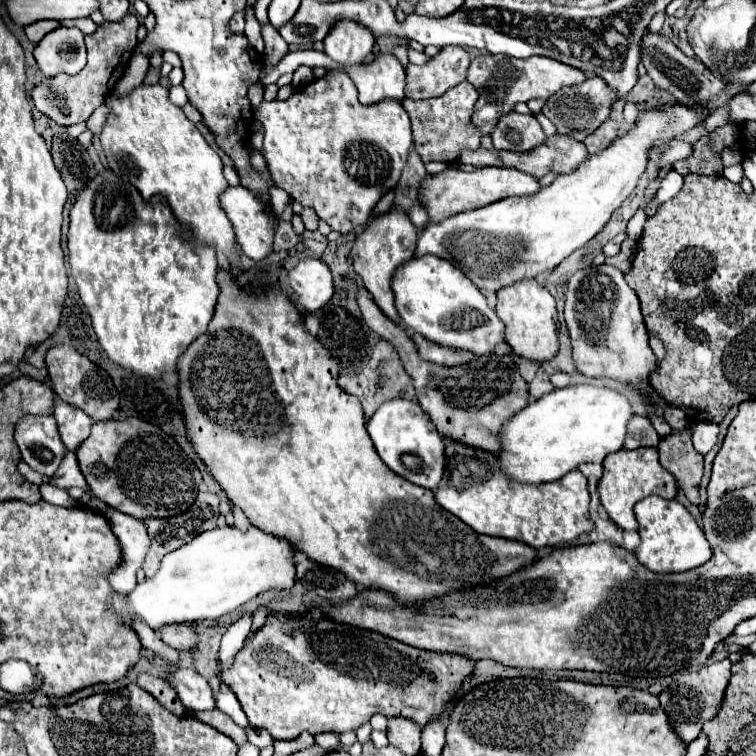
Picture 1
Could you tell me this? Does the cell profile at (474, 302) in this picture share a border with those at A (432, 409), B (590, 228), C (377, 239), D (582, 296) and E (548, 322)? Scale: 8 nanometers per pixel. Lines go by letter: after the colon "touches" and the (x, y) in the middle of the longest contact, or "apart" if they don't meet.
A: touches (483, 355)
B: touches (453, 265)
C: touches (393, 290)
D: apart
E: touches (502, 322)

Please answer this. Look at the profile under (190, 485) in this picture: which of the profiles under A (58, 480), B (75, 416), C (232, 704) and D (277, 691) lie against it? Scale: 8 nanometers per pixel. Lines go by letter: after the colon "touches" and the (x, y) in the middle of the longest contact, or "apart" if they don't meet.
A: touches (81, 470)
B: touches (85, 439)
C: apart
D: apart

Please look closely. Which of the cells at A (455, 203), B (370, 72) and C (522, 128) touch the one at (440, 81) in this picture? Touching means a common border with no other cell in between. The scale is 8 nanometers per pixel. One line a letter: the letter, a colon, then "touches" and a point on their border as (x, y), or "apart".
A: apart
B: touches (405, 81)
C: apart

